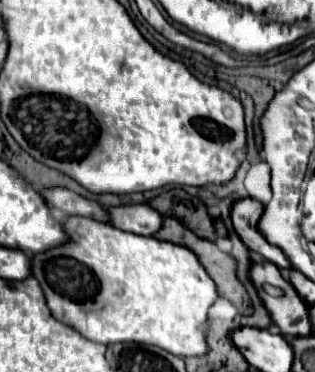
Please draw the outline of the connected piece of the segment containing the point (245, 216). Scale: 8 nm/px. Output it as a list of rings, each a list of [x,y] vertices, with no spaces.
[[[245,198],[245,200],[235,202],[233,210],[231,210],[233,226],[235,226],[237,234],[241,236],[241,240],[245,242],[245,246],[249,250],[265,256],[269,262],[273,262],[281,270],[291,270],[291,262],[283,254],[283,250],[269,244],[265,240],[265,236],[261,234],[261,230],[259,230],[261,216],[263,216],[263,204],[253,198]]]

